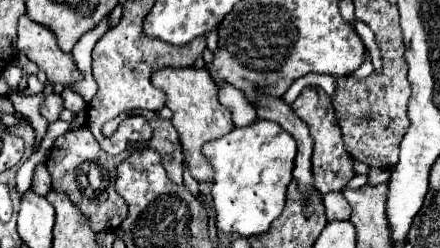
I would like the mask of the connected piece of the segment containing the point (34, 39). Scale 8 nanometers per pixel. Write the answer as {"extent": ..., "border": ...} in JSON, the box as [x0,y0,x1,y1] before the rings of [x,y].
{"extent":[16,16,84,86],"border":[[[28,16],[18,20],[16,48],[22,50],[32,62],[36,62],[52,84],[70,86],[84,78],[84,74],[76,68],[72,54],[66,54],[58,48],[54,34],[48,28],[34,24]]]}

